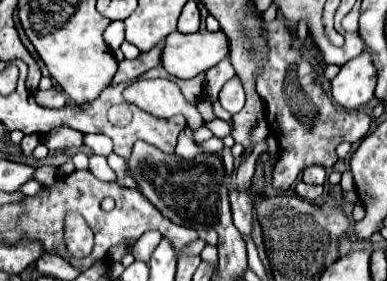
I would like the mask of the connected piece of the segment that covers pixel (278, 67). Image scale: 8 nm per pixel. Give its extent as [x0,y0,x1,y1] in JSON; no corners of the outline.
[256,18,370,190]

